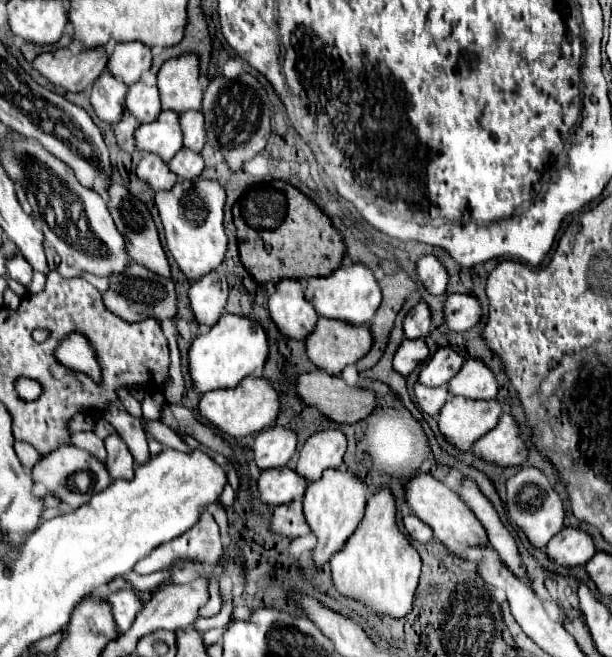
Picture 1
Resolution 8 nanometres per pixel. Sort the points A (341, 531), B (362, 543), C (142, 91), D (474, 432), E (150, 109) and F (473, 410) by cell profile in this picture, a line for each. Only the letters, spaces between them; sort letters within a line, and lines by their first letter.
A
B
C E
D F

